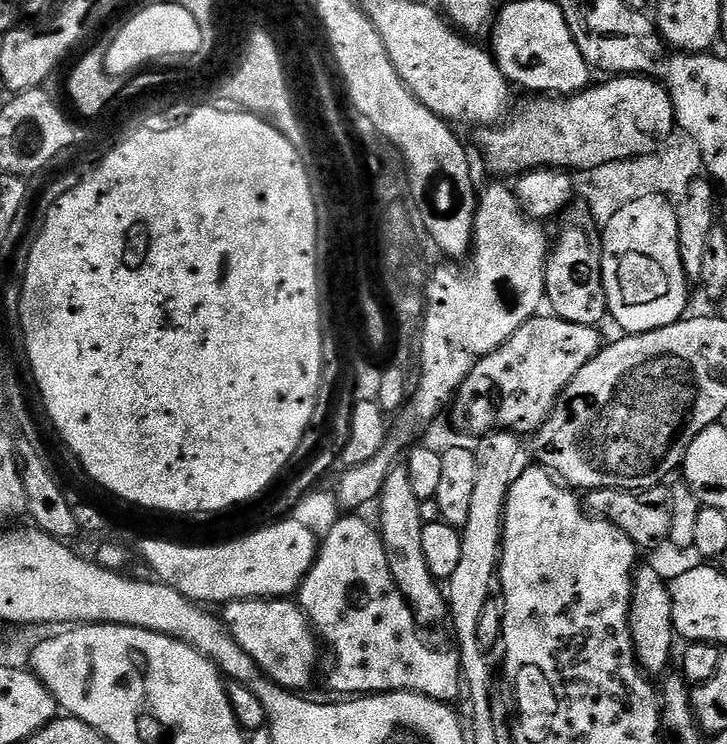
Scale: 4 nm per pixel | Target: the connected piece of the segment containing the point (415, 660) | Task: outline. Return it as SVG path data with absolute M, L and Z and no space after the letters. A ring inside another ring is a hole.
M356 514L341 515L333 529L319 541L316 561L300 583L298 603L323 647L332 651L328 684L334 691L348 692L344 694L417 692L431 700L456 702L459 696L461 699L460 657L455 651L439 652L424 641L425 633L417 624L412 607L402 590L398 590L394 574L390 574L390 562L386 562L386 550L377 525L364 522Z

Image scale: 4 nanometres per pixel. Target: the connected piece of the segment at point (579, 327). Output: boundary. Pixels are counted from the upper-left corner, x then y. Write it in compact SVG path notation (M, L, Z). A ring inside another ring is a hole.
M551 314L530 317L506 343L483 356L470 370L450 405L453 426L460 432L469 432L473 438L497 429L517 434L539 432L566 386L574 382L574 374L593 360L601 347L599 327L566 322Z

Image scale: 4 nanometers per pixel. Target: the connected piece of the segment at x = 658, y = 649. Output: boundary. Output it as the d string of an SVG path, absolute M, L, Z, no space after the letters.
M641 563L632 577L632 595L628 601L628 625L632 649L636 651L636 662L645 673L669 671L668 663L672 660L672 638L674 631L669 581L656 568Z

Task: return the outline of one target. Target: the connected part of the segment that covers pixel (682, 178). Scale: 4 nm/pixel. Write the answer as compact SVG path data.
M682 136L654 155L615 160L591 170L575 172L572 177L572 189L578 198L582 198L581 203L594 218L597 227L603 228L618 214L618 210L622 210L626 202L650 196L683 196L690 182L699 179L703 170L704 159L698 144Z

